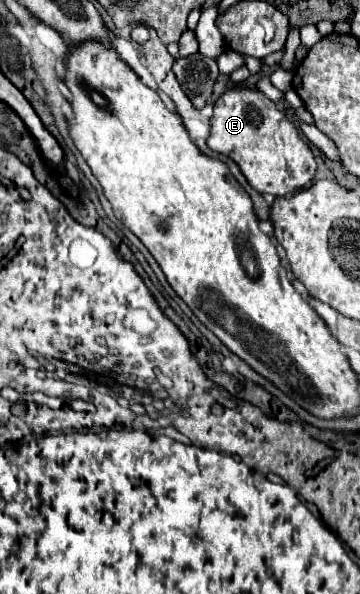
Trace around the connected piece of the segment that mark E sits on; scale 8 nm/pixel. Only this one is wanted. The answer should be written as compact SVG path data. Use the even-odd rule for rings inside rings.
M234 87L222 93L214 103L210 125L208 147L232 157L258 193L280 197L306 187L314 179L316 159L308 143L300 137L294 121L290 121L284 111L278 111L276 103L266 99L258 89Z

